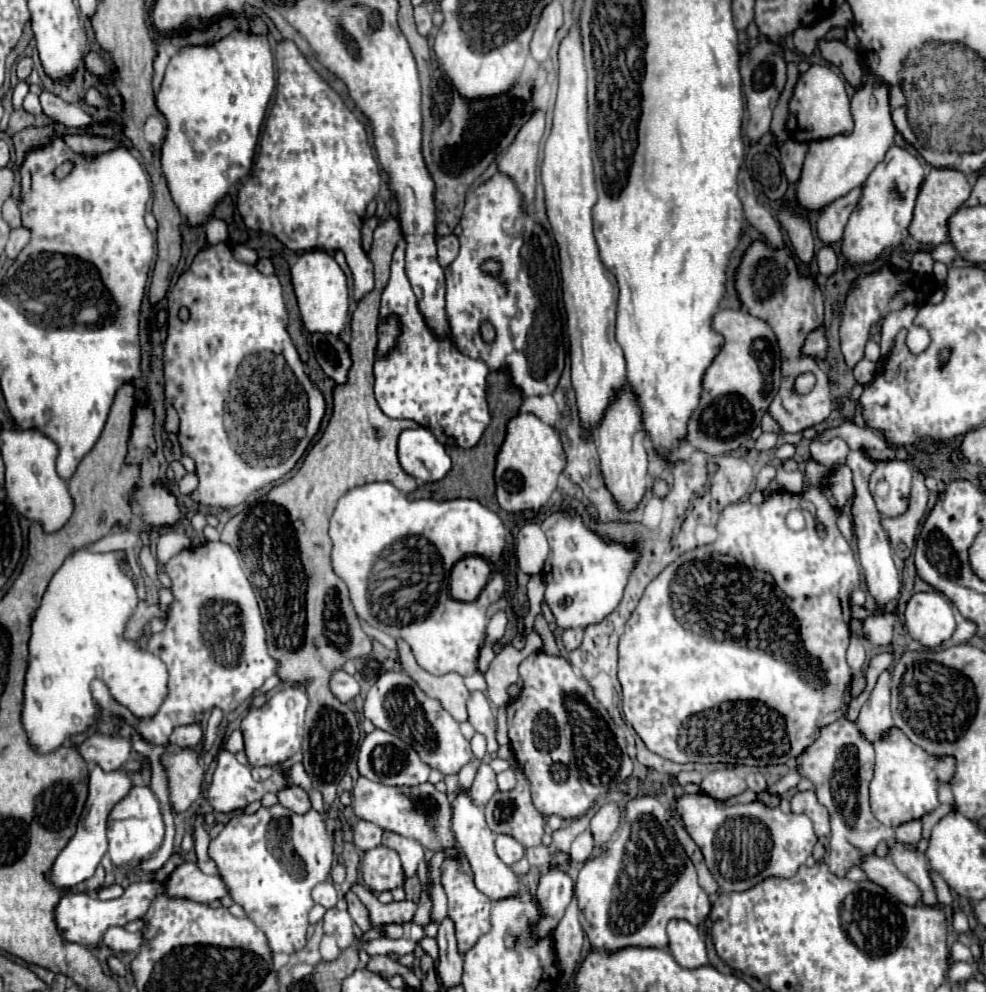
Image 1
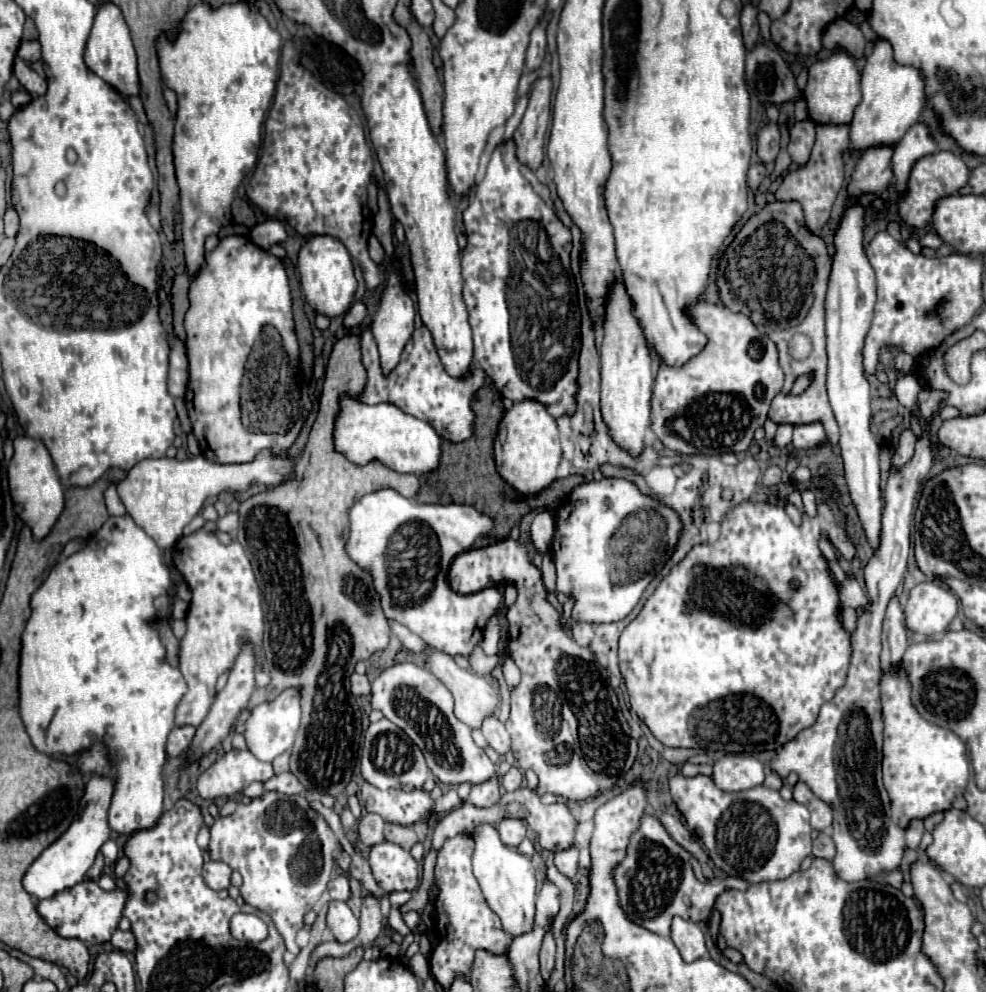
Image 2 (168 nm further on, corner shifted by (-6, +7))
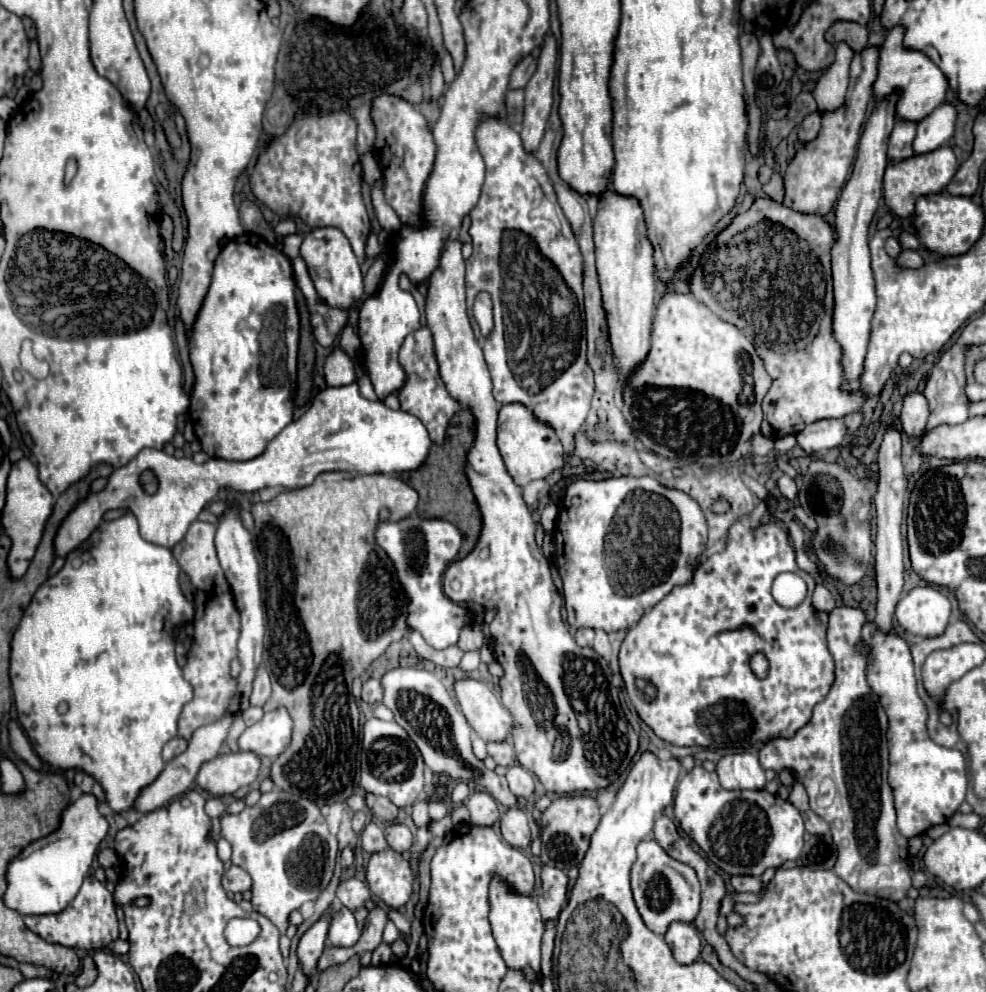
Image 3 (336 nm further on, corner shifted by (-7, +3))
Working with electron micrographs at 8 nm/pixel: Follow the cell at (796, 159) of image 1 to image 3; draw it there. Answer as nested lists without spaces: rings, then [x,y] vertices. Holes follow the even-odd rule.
[[[810,113],[804,117],[804,121],[798,129],[798,139],[808,143],[818,135],[818,131],[820,131],[820,113]]]

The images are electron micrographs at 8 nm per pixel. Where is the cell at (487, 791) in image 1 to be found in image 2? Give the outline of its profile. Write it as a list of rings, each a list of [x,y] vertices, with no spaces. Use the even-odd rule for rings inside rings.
[[[491,777],[483,783],[477,783],[471,787],[469,803],[475,807],[491,807],[499,801],[499,783],[497,777]]]

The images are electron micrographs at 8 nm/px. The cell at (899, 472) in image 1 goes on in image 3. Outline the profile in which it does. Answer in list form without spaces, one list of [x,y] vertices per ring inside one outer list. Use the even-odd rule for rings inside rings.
[[[912,391],[904,397],[904,407],[900,413],[900,423],[902,423],[902,431],[906,435],[910,435],[912,439],[920,437],[920,431],[926,429],[926,421],[930,415],[930,407],[928,401],[924,399],[922,393]]]

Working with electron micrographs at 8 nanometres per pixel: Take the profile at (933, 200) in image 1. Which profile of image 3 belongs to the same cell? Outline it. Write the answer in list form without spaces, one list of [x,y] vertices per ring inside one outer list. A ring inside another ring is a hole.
[[[948,145],[938,147],[936,151],[930,153],[912,155],[912,159],[904,159],[892,165],[888,163],[884,171],[884,201],[898,217],[910,217],[914,213],[916,199],[922,195],[940,193],[950,183],[956,169],[958,169],[958,161]]]

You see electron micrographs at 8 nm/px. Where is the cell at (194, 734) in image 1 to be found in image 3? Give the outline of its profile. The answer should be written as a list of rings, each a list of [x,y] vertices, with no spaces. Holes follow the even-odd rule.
[[[174,737],[174,739],[170,739],[170,741],[164,745],[162,759],[164,759],[164,761],[170,761],[172,757],[176,757],[176,755],[184,753],[184,751],[186,751],[186,747],[188,747],[188,743],[186,743],[182,737]]]

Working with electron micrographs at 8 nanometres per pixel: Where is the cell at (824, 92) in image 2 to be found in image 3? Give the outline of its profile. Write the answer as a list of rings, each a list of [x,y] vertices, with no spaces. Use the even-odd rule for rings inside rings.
[[[836,43],[836,59],[834,63],[822,73],[816,83],[814,97],[818,103],[818,111],[836,111],[844,103],[844,95],[848,89],[848,69],[854,51],[846,43]]]

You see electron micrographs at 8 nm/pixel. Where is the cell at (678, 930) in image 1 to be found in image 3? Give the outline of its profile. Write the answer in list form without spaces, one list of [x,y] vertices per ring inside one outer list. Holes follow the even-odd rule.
[[[674,921],[668,927],[664,939],[666,939],[676,963],[690,965],[700,957],[702,941],[700,941],[700,935],[698,935],[698,929],[694,923]]]

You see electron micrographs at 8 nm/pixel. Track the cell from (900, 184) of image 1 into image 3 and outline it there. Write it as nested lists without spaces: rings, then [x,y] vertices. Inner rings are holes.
[[[952,103],[938,105],[930,115],[918,121],[918,133],[914,139],[914,153],[928,153],[948,143],[956,127],[956,107]]]

